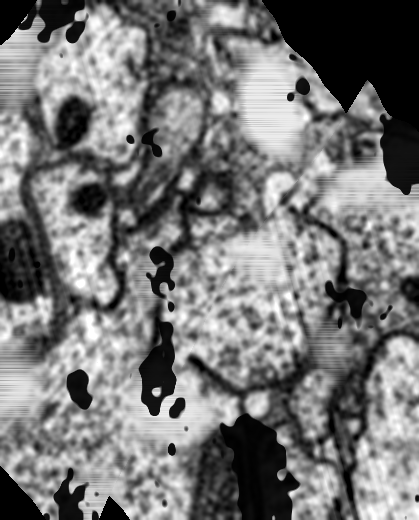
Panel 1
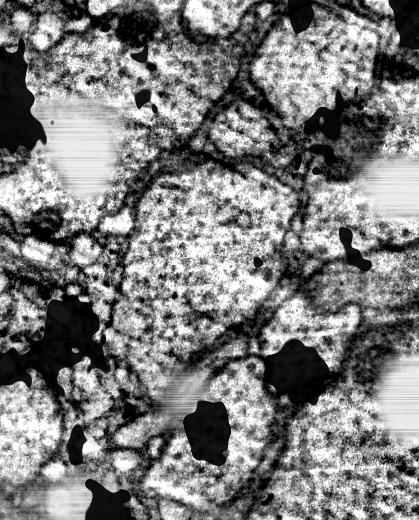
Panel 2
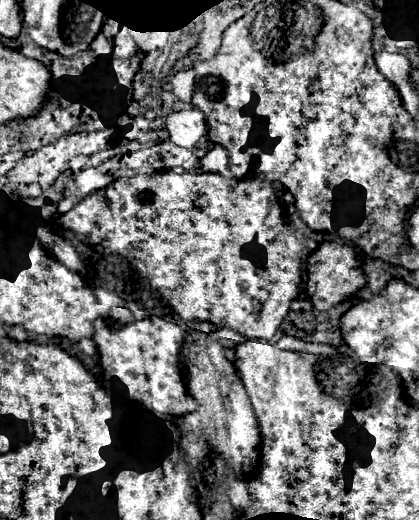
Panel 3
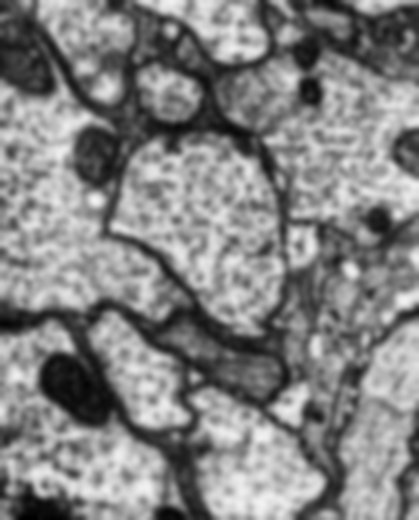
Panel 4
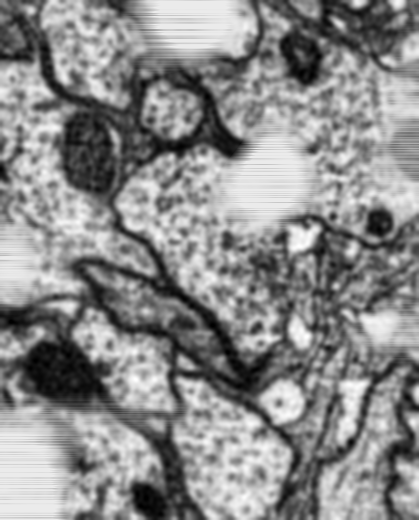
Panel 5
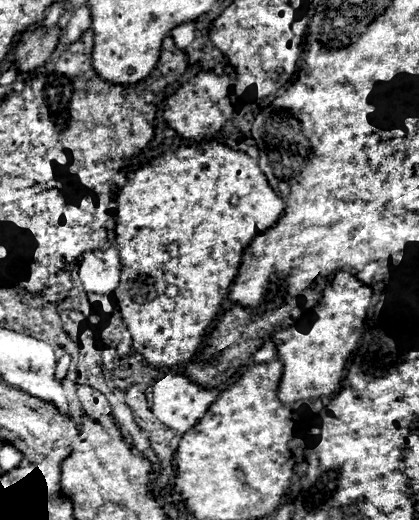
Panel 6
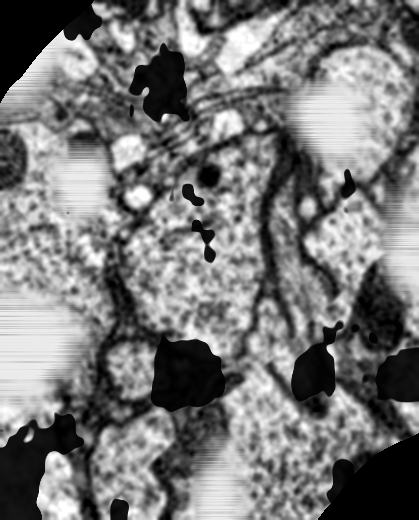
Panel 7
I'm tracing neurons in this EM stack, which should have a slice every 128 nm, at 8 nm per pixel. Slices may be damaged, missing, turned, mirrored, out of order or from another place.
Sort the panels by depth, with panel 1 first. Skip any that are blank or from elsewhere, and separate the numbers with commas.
1, 4, 6, 5, 7, 3, 2

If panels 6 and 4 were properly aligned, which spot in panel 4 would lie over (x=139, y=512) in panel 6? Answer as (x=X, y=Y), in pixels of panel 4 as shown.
(x=347, y=498)

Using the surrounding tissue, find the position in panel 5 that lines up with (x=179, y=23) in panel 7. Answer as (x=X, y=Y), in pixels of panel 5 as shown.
(x=406, y=377)

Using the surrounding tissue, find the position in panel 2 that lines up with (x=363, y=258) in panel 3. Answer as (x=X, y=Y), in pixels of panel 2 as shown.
(x=230, y=91)

